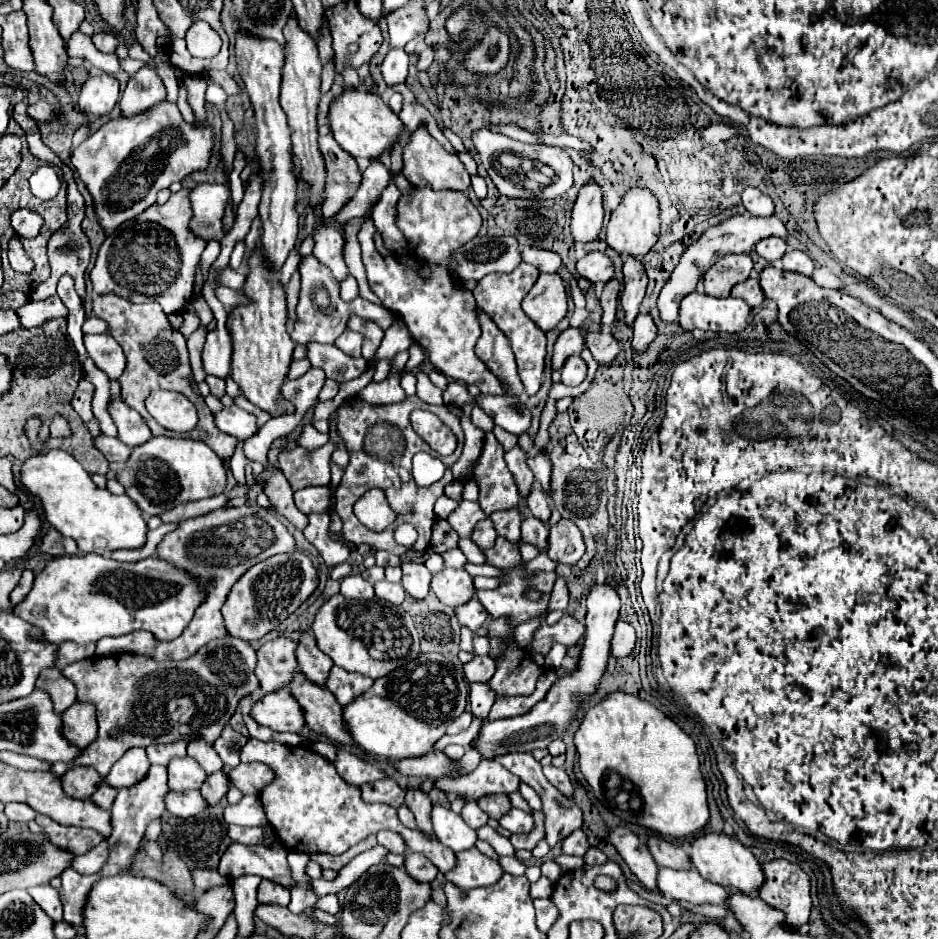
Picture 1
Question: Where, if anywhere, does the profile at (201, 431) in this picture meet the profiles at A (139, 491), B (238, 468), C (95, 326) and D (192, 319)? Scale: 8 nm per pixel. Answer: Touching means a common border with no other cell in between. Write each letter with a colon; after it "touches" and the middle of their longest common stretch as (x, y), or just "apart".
A: touches (207, 446)
B: touches (234, 451)
C: touches (103, 320)
D: touches (182, 333)

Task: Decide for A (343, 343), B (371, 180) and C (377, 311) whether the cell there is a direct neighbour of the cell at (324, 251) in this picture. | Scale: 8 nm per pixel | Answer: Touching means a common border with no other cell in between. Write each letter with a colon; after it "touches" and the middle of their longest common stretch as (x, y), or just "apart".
A: apart
B: touches (331, 225)
C: touches (327, 266)

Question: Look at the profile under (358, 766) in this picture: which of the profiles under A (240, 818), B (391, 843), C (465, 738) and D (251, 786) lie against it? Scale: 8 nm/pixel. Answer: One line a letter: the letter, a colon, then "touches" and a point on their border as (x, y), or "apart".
A: apart
B: apart
C: apart
D: apart

